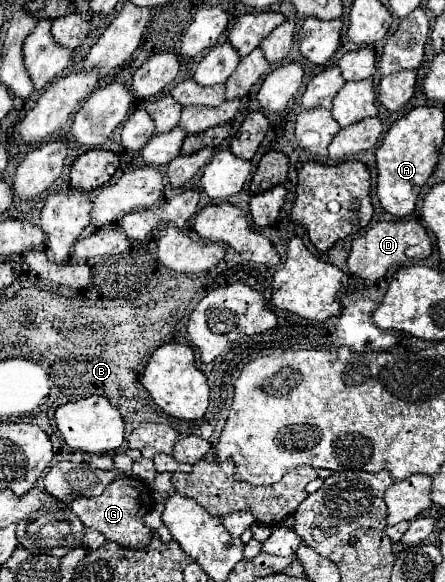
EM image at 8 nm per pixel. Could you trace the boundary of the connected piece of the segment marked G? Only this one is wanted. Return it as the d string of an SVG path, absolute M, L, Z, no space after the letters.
M119 478L119 480L111 482L103 490L101 496L73 500L71 510L87 528L99 530L107 540L117 542L125 548L145 550L153 538L153 532L155 532L149 526L145 526L145 522L143 522L143 516L151 510L151 496L149 496L147 484L137 478Z

